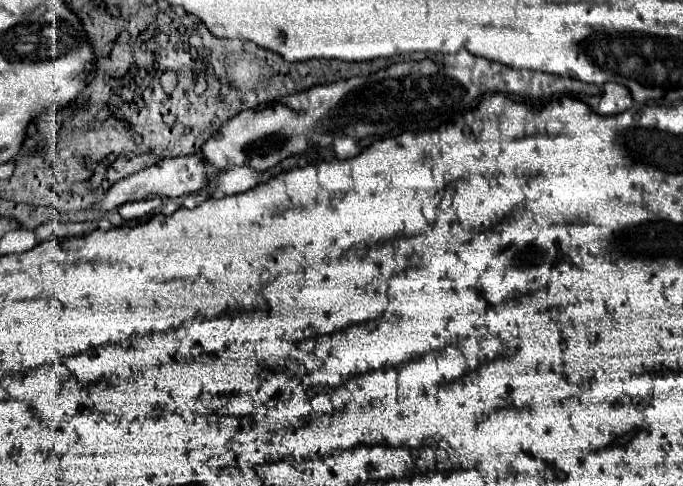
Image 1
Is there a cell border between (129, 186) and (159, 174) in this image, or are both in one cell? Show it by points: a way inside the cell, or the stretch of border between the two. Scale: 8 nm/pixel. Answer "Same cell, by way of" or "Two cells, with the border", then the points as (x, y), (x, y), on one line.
Same cell, by way of (144, 179)

